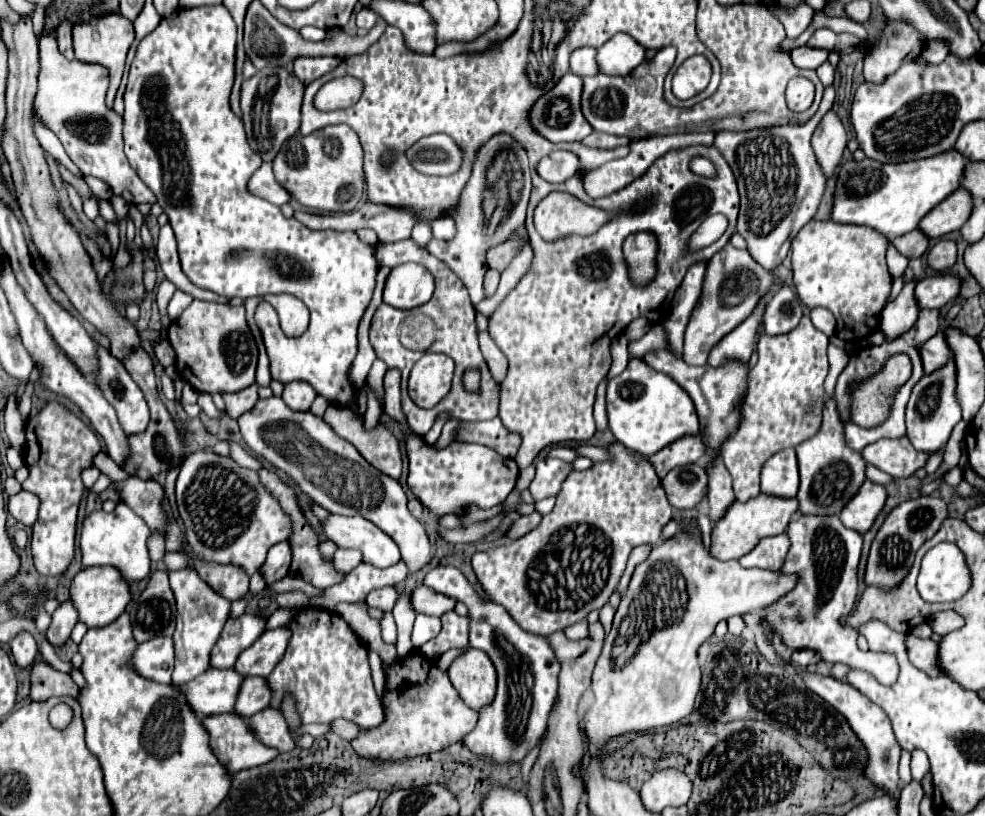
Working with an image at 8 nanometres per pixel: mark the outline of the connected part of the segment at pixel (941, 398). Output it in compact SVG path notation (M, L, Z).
M949 357L949 361L943 367L939 367L929 375L923 375L921 381L917 381L911 391L911 399L907 403L907 437L919 451L933 453L943 449L953 427L961 421L961 405L955 393L957 387L955 373L957 373L955 361L953 357Z

